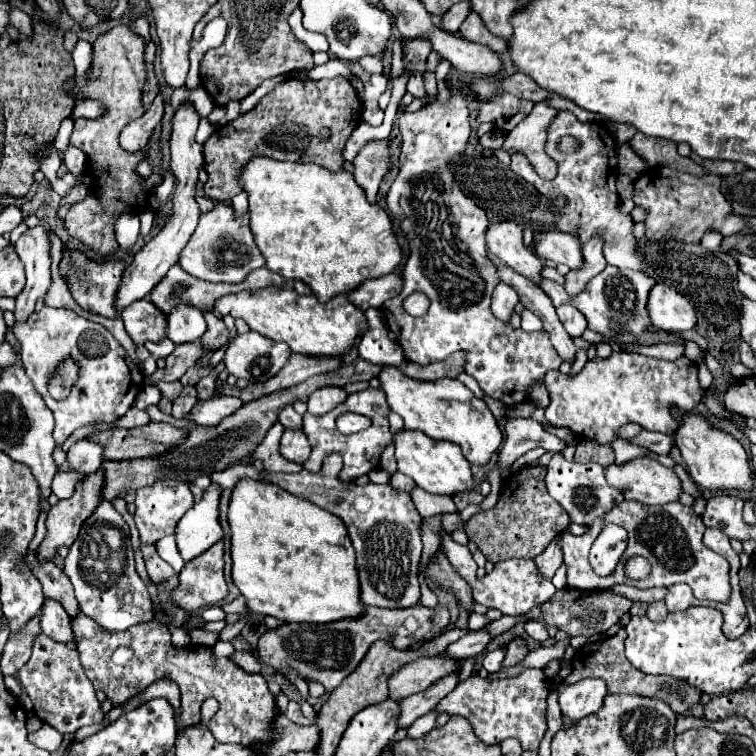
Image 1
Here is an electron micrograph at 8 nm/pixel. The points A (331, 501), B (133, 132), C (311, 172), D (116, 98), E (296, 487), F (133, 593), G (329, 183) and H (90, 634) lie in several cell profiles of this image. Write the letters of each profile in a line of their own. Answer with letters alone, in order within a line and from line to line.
A E
B
C G
D
F
H

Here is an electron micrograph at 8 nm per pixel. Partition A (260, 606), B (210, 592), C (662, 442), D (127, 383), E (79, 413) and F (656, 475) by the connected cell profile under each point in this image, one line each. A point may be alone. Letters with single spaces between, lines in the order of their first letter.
A
B
C
D E
F

